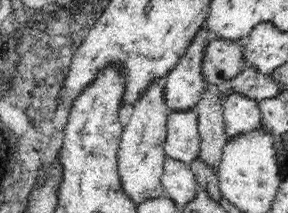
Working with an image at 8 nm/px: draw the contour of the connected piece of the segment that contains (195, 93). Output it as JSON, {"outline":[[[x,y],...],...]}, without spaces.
{"outline":[[[200,28],[184,56],[169,70],[163,88],[163,104],[169,112],[189,112],[200,102],[208,85],[202,75],[204,50],[214,39],[213,34]]]}

